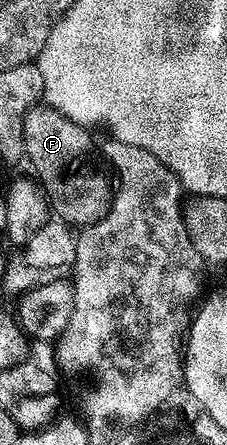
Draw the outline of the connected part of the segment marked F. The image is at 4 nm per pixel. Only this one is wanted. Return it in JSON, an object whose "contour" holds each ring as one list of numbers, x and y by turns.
{"contour":[[39,102,24,114,24,160,30,163,33,179,36,181,42,193,46,195,46,203,49,211,57,219,71,226,85,226,95,224,106,211,110,209,110,197,112,186,98,172,93,172,94,160,90,157,90,151,95,151,96,144,90,141,90,136,83,125,72,122,64,114,60,114,55,108,51,108,45,102]]}

